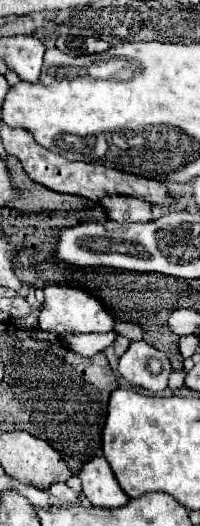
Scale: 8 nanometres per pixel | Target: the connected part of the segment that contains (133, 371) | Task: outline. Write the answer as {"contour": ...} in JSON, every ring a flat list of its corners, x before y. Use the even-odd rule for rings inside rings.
{"contour":[[145,341,131,343,121,355,117,371,133,387,143,387,147,391,163,391,171,373,171,363,167,355]]}

